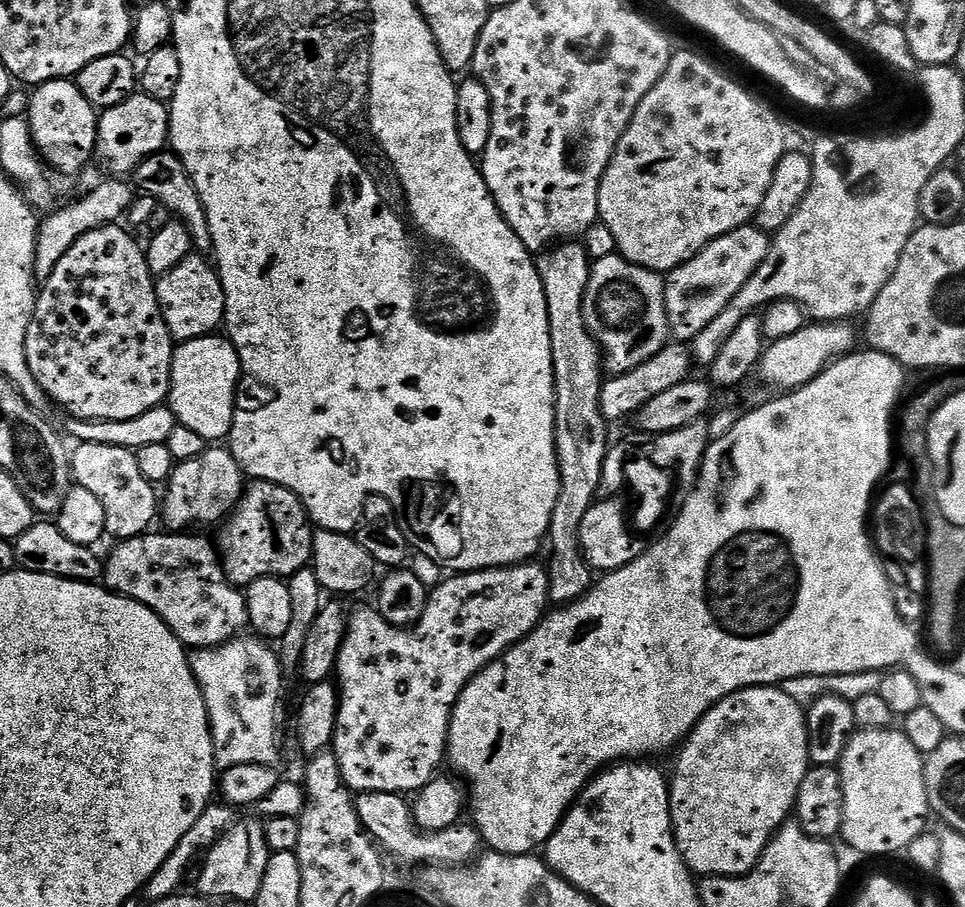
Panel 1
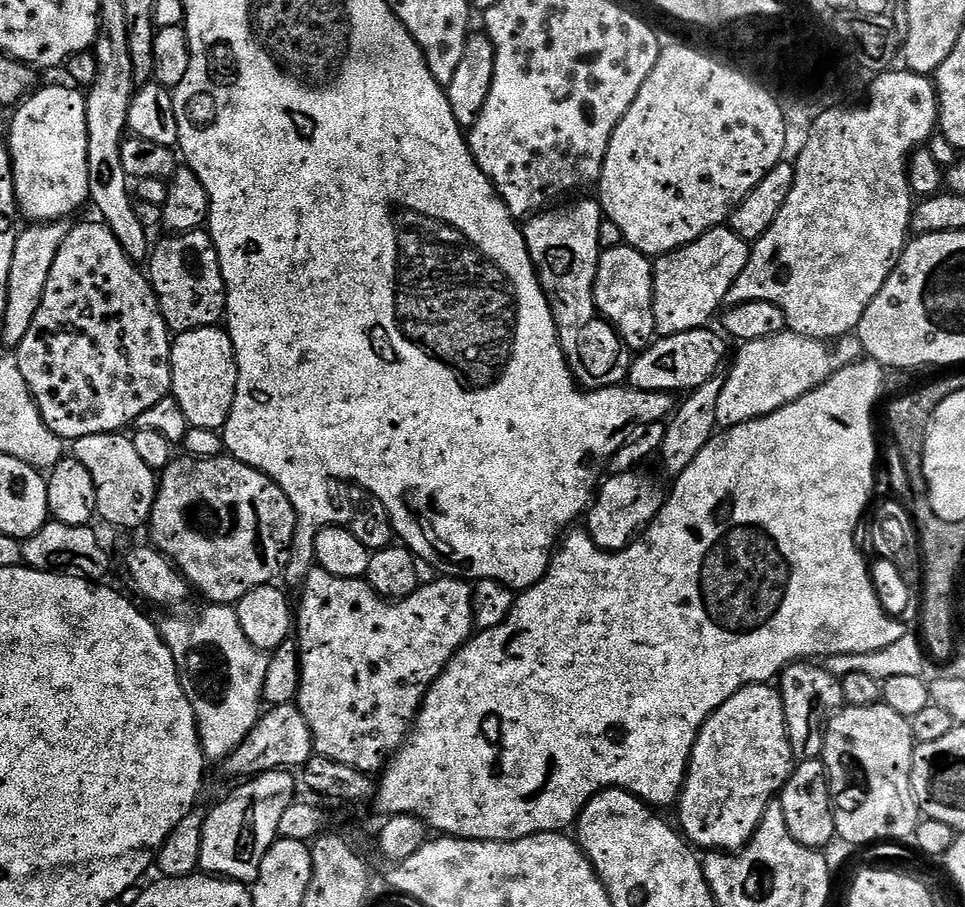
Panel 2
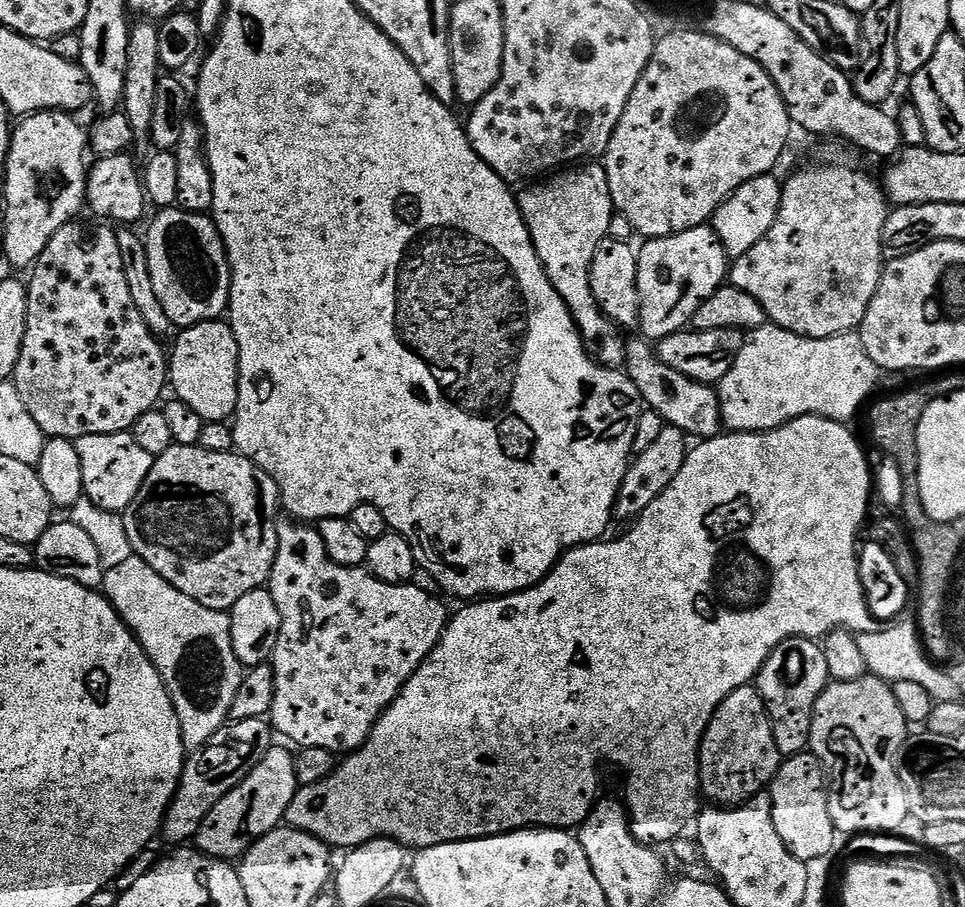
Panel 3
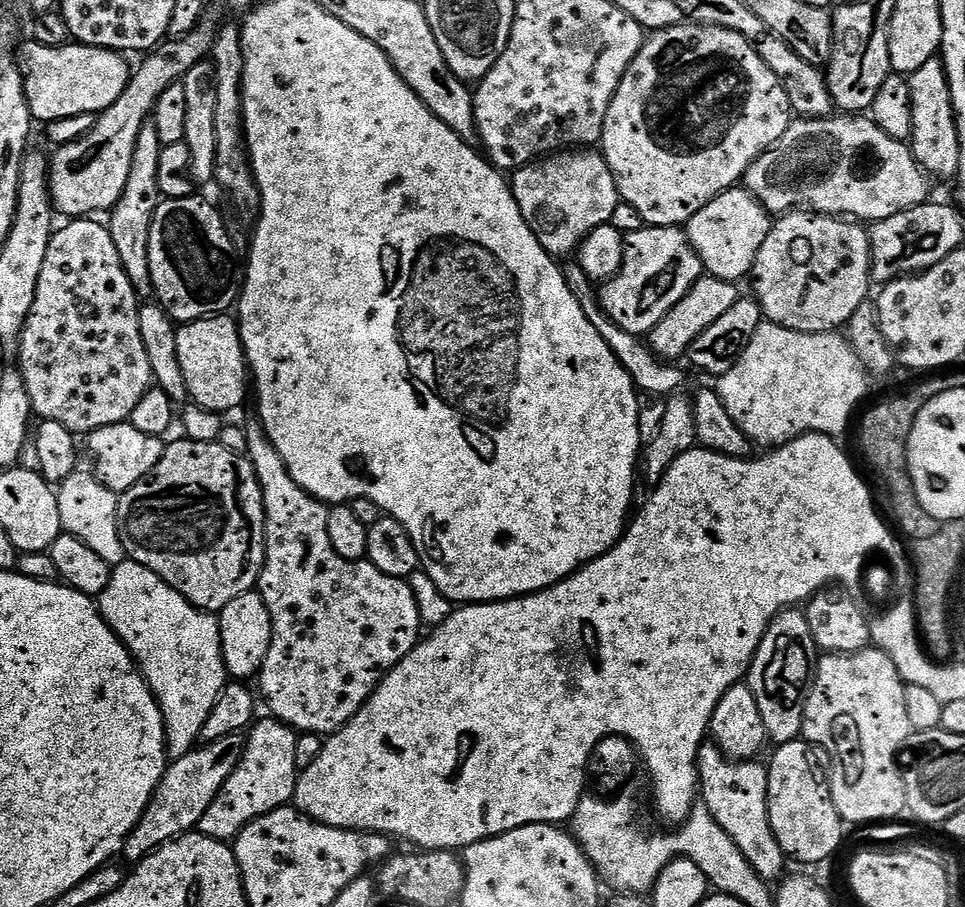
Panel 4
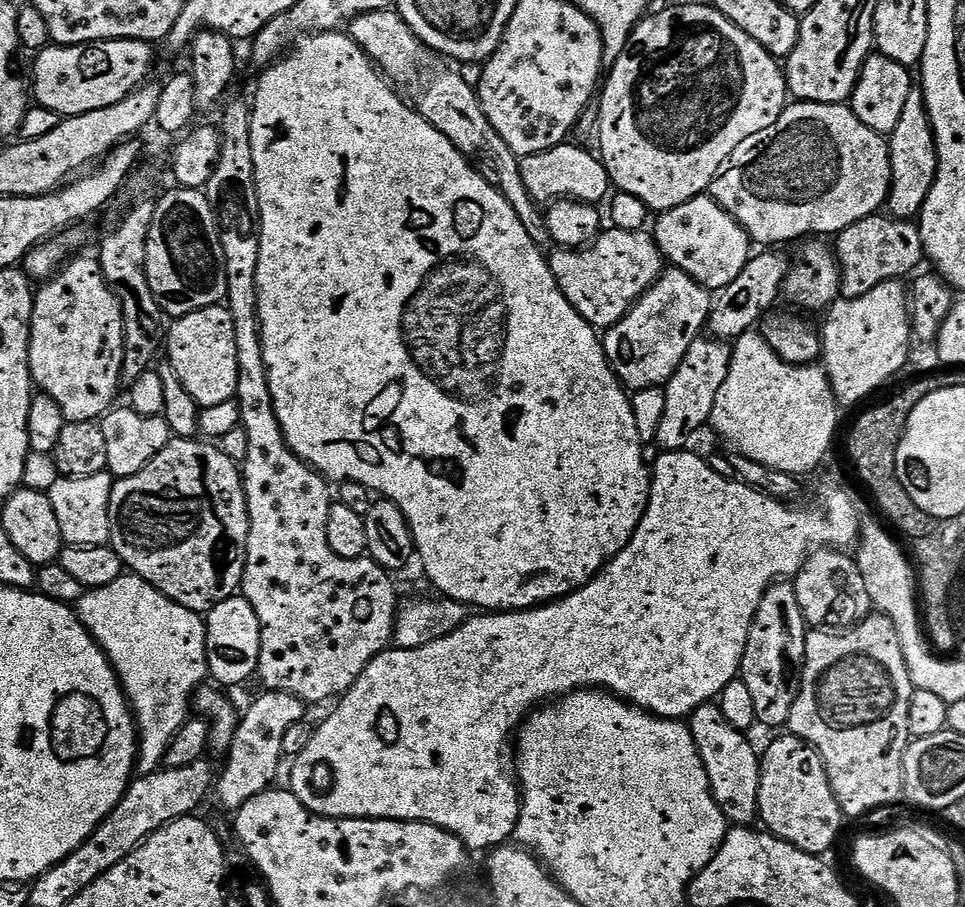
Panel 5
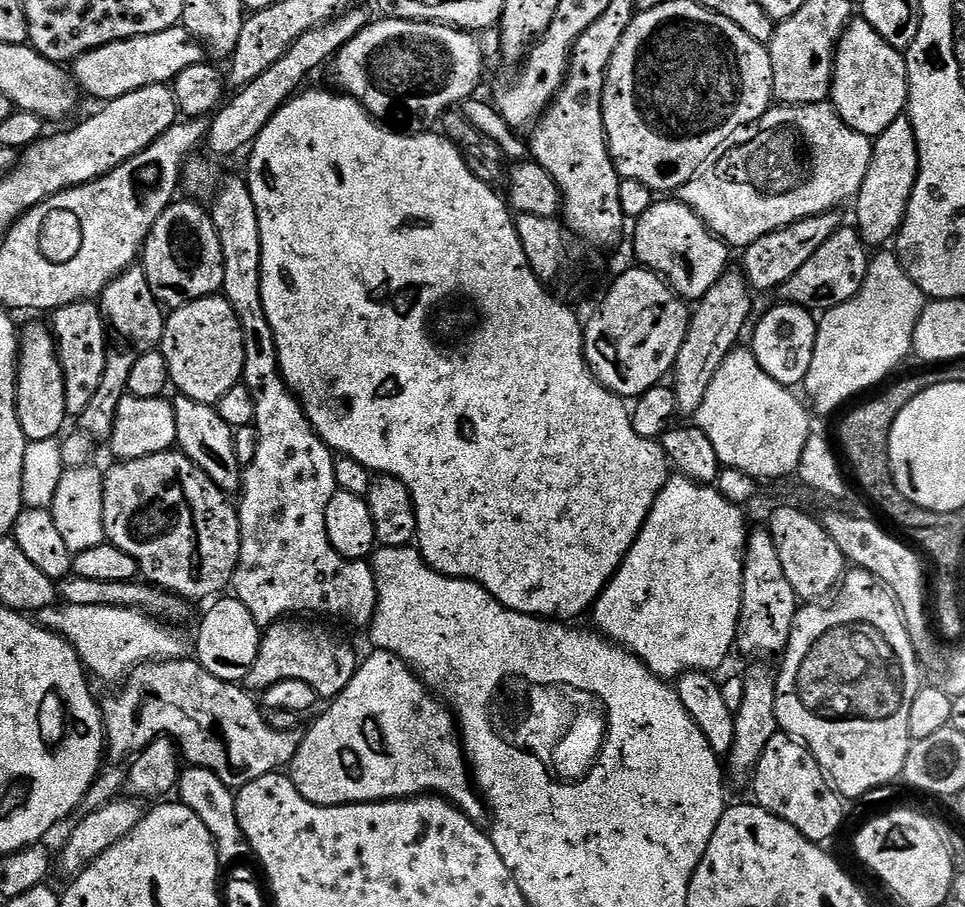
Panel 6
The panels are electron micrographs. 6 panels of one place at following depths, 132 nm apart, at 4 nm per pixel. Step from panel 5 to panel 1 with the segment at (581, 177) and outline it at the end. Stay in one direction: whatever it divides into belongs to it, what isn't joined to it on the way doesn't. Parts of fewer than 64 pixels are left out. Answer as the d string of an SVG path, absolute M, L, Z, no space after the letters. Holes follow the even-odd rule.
M560 242L539 253L536 269L542 282L542 290L546 294L546 310L550 322L550 346L554 358L554 394L556 395L556 457L560 471L560 489L558 502L554 502L554 510L550 518L550 526L546 537L547 547L552 547L552 557L546 560L548 569L548 599L553 605L573 604L582 598L594 583L594 569L584 558L580 548L580 527L582 518L586 518L586 510L590 510L597 499L598 482L602 478L602 462L610 447L608 440L609 421L600 413L600 385L602 375L602 349L589 332L584 321L584 295L588 279L592 273L592 264L588 259L583 243Z

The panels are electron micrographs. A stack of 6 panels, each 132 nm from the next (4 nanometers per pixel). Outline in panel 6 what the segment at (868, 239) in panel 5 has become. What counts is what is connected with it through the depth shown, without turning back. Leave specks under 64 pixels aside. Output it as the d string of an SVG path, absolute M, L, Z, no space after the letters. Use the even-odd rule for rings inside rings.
M841 226L818 250L814 258L802 265L802 270L794 274L778 289L779 295L789 304L797 304L809 310L827 310L850 302L866 282L868 263L870 261L869 245L864 243L860 233L852 226Z

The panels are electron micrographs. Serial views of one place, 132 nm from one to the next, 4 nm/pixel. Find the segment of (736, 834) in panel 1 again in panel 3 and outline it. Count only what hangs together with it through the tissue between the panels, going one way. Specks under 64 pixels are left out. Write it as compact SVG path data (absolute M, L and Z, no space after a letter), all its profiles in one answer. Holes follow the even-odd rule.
M755 687L734 690L718 706L700 743L700 787L713 805L735 806L759 796L771 785L782 757L774 742L772 719Z

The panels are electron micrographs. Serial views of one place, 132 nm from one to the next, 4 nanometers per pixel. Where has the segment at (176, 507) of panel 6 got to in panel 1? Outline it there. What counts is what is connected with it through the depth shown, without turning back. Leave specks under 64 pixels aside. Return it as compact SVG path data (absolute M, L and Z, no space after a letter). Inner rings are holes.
M252 480L245 487L240 503L233 508L232 515L220 530L220 542L218 541L220 565L223 566L229 582L237 586L250 585L263 576L287 578L295 572L305 571L312 559L314 528L308 519L308 512L295 494L274 482Z

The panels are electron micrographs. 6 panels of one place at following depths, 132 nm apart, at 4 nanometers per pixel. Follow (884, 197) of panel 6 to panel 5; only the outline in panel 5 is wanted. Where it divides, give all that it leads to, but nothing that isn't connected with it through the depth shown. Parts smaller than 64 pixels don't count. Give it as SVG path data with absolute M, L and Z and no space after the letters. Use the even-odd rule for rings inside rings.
M914 90L906 98L906 110L898 118L898 126L890 133L888 153L892 158L892 189L888 192L887 211L898 220L912 220L919 217L922 206L936 181L939 154L936 145L936 131L932 128L931 114L925 104L923 91Z

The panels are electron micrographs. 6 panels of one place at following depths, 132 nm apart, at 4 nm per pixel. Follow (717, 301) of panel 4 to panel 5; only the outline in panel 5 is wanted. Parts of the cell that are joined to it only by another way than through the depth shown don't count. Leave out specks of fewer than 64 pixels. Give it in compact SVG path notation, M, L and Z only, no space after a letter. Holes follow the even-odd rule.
M665 267L663 274L656 279L656 285L649 292L643 292L636 305L613 328L603 333L604 353L621 384L629 390L667 385L668 379L678 370L682 358L686 358L686 350L690 350L692 343L701 339L707 329L713 307L714 296L709 289L703 288L680 268Z

